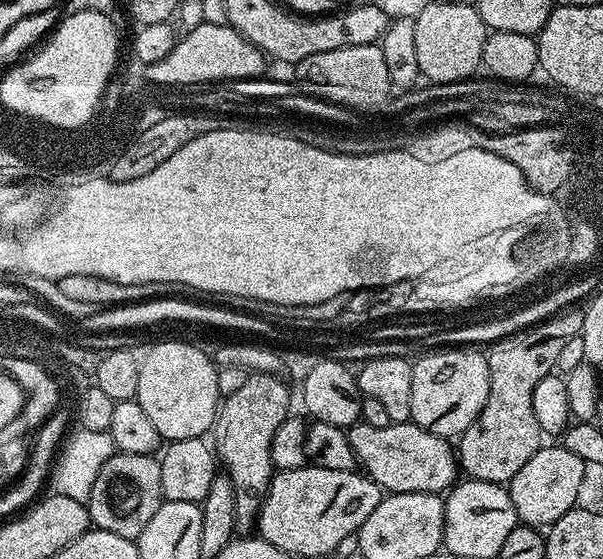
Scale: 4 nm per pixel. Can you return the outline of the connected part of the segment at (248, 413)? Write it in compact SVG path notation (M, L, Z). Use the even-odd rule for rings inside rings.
M251 373L244 385L219 405L212 427L217 461L234 489L235 527L242 532L249 531L246 529L258 521L262 500L276 473L272 464L272 436L276 436L276 428L291 413L290 390L280 379L278 374Z

